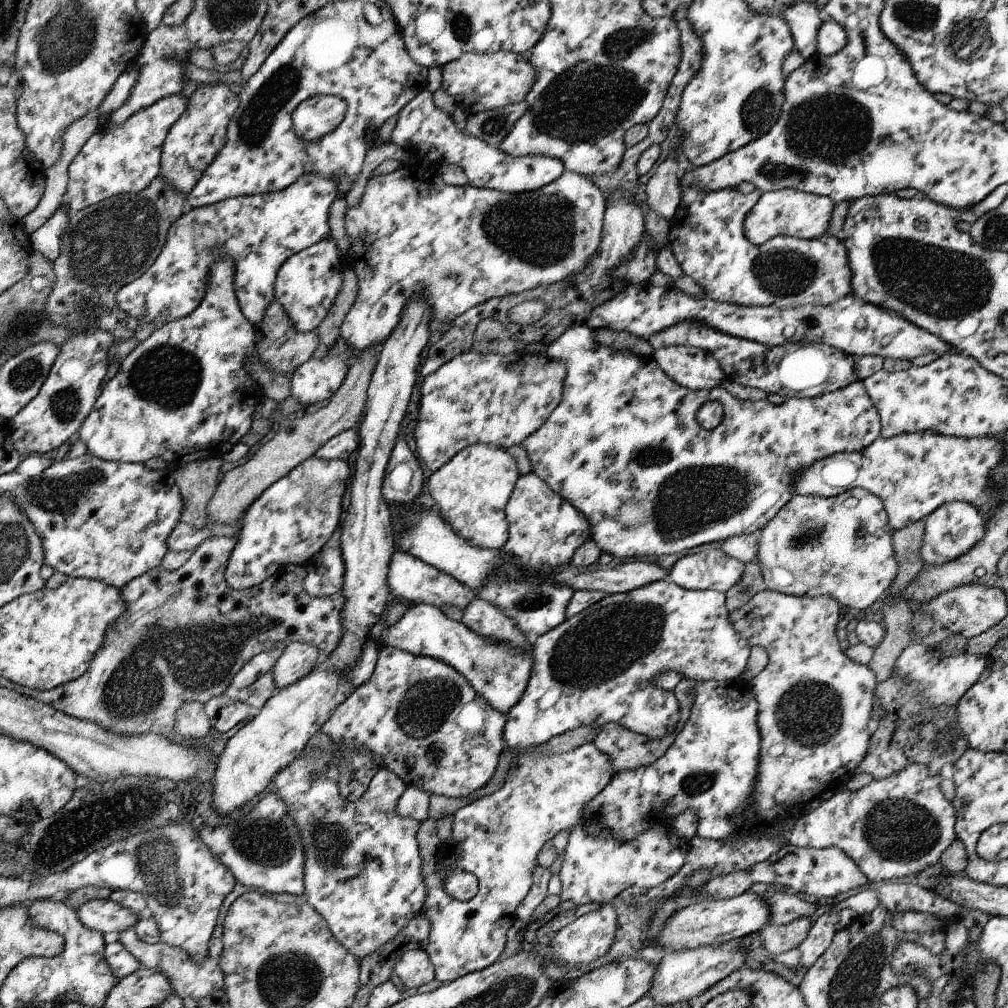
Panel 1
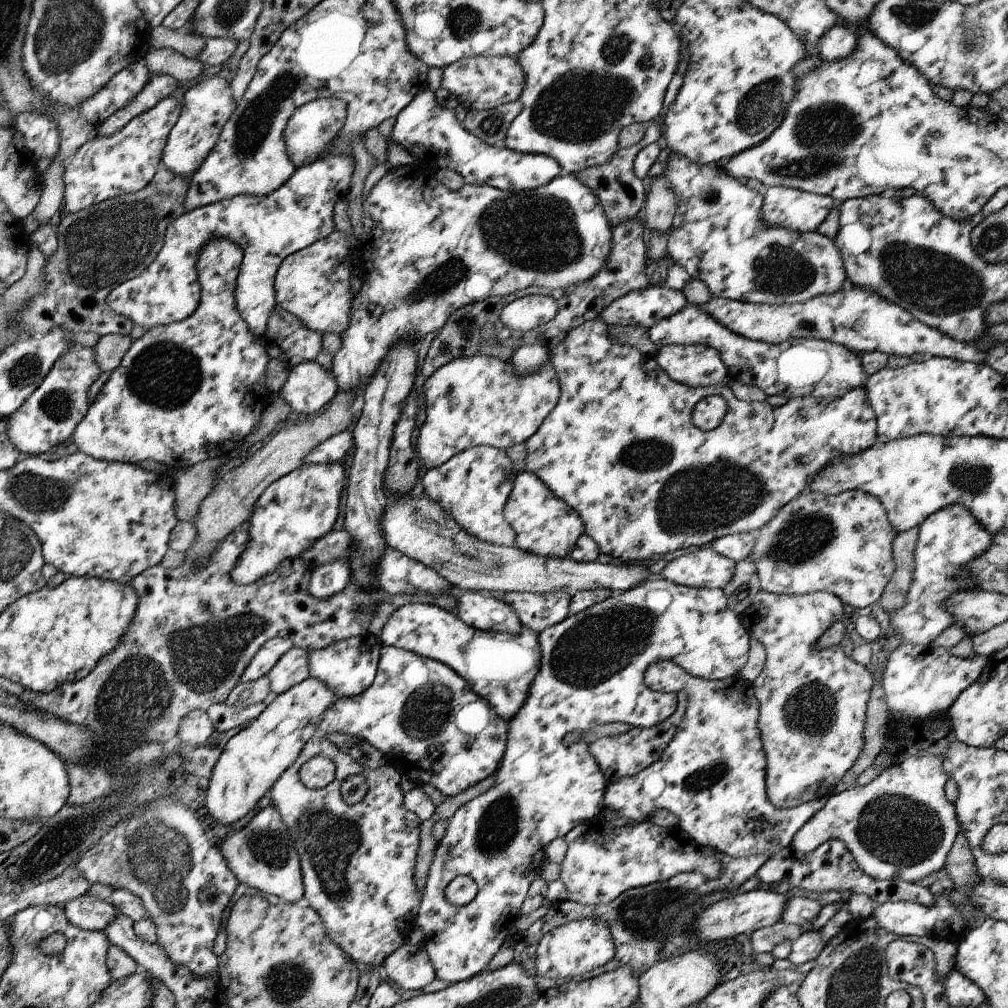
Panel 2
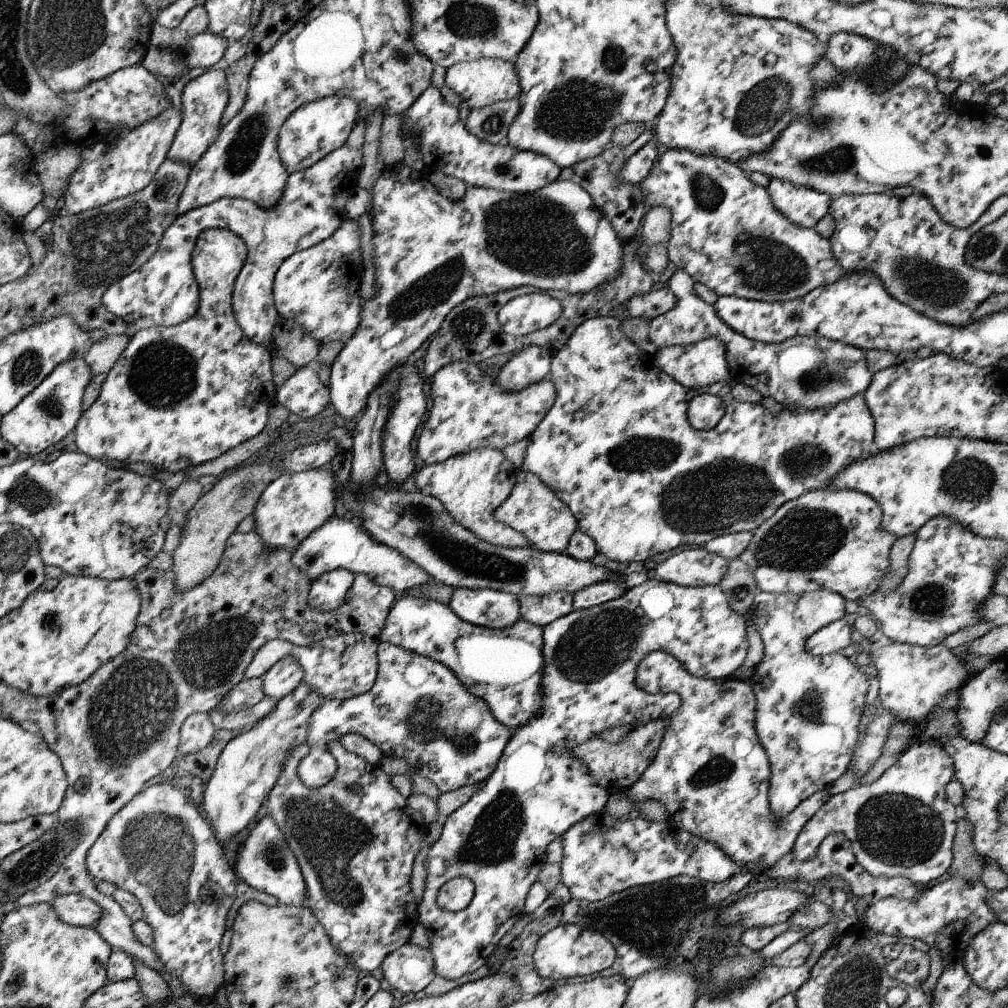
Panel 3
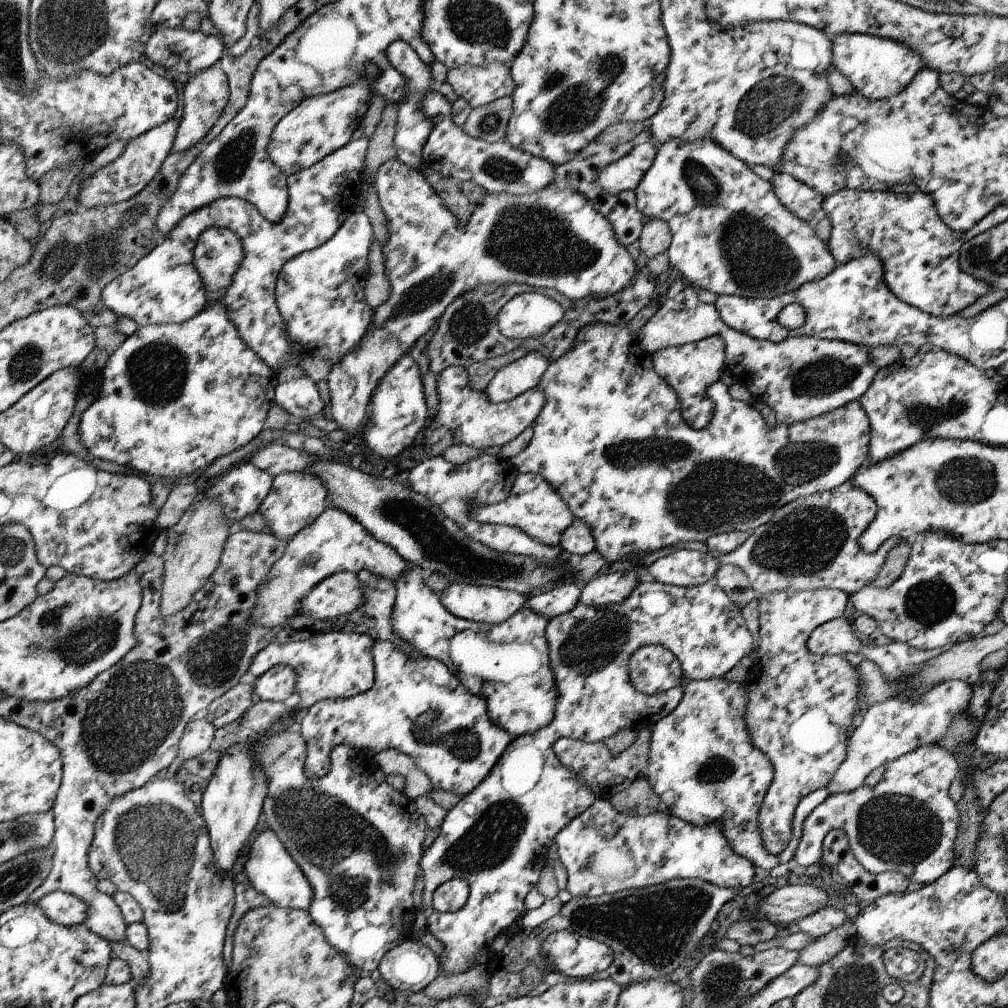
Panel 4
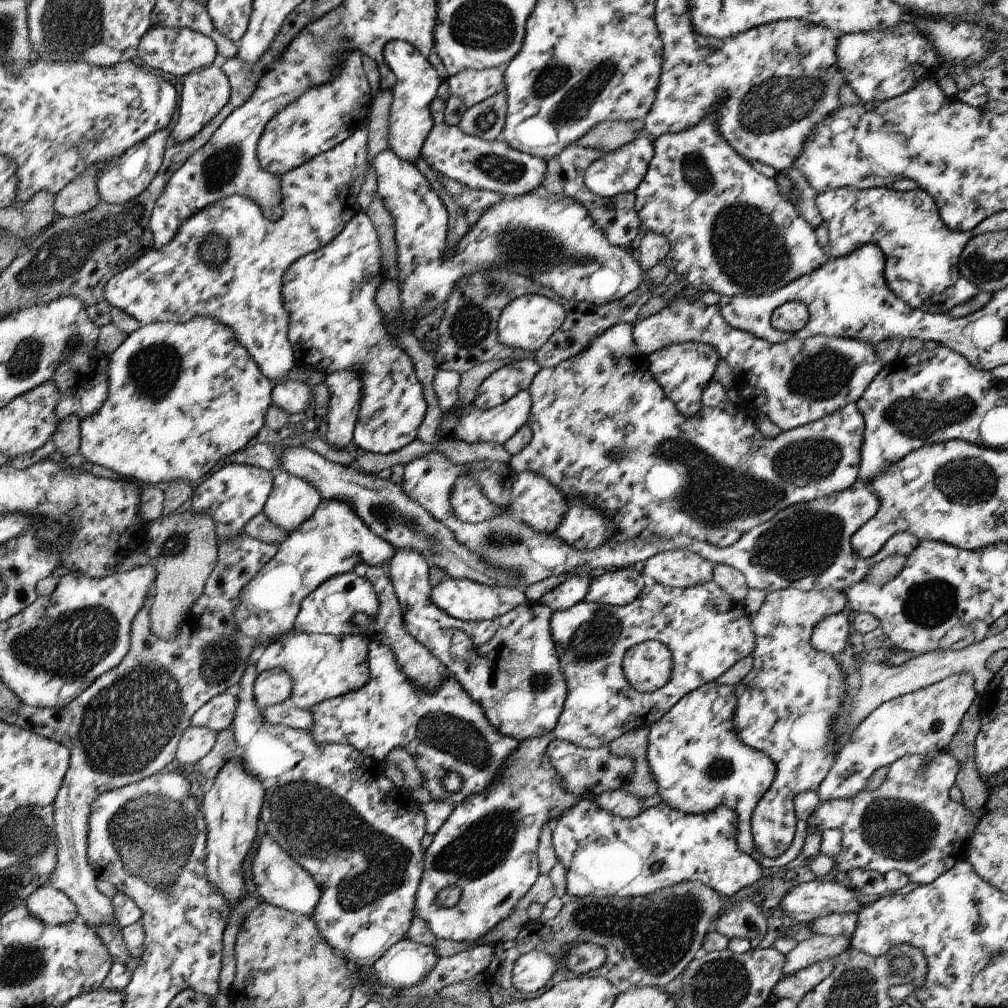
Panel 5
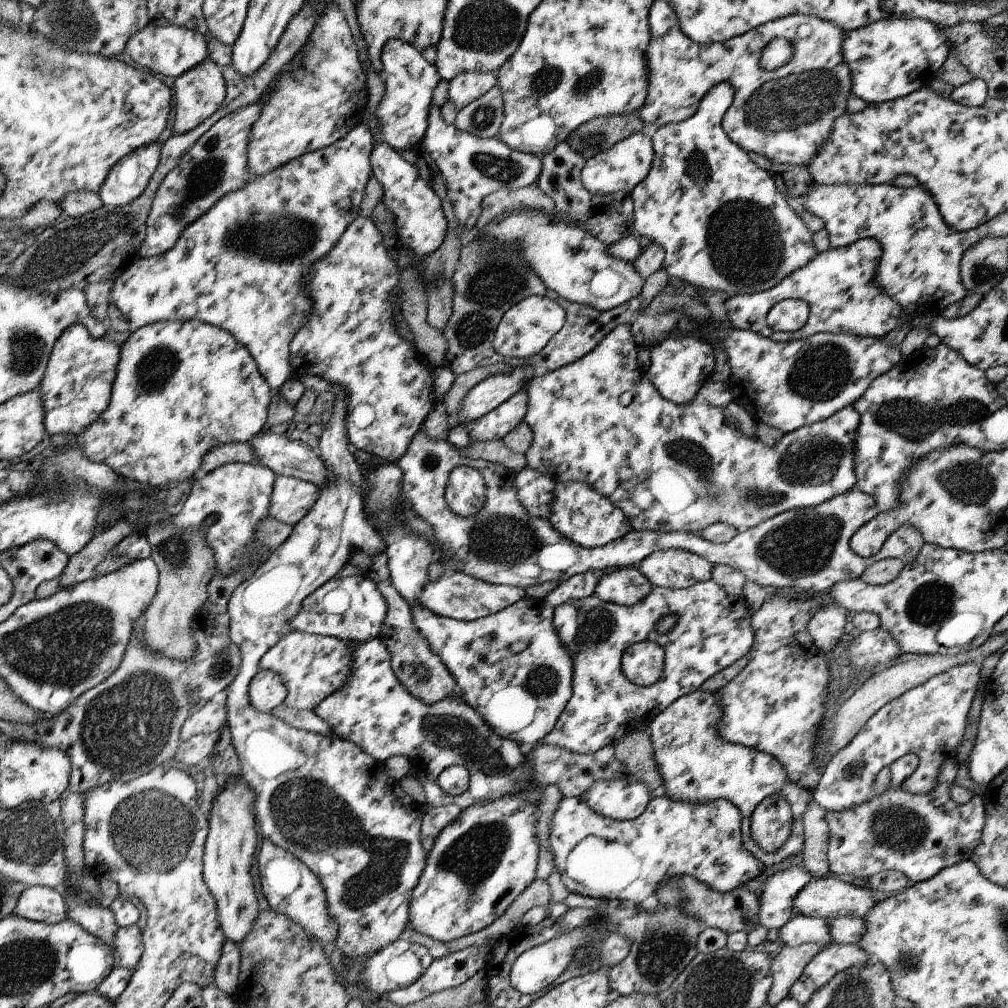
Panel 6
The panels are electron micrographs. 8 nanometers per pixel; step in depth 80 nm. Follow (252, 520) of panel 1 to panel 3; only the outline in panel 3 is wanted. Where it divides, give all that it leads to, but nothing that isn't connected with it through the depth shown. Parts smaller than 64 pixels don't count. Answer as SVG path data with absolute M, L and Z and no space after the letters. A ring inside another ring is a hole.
M326 466L300 472L284 472L264 489L254 511L253 531L263 538L268 547L294 552L299 544L314 531L318 531L334 514L336 504L336 480Z

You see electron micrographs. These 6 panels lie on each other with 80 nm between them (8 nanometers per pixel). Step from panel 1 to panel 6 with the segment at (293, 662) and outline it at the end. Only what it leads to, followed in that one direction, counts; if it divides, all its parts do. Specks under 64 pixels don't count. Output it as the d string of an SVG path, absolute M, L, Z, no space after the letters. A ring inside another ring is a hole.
M260 670L249 688L251 705L259 713L270 713L282 704L288 696L288 686L280 673L273 670Z

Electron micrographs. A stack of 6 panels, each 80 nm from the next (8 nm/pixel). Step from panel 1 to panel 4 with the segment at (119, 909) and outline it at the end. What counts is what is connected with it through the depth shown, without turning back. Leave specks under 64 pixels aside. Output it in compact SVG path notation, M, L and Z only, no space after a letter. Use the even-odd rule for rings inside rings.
M56 890L42 896L36 906L56 924L73 926L82 924L88 918L88 905L71 893Z

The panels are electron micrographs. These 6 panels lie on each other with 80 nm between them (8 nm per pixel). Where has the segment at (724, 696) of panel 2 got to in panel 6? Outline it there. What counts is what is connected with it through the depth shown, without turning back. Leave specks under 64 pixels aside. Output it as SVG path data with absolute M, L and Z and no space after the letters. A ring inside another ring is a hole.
M642 641L628 647L621 658L626 678L635 684L655 684L663 677L665 650L656 642ZM698 689L684 695L652 720L649 724L649 735L653 757L663 778L665 795L672 800L703 805L724 799L735 804L743 815L742 835L745 849L770 868L803 851L805 830L802 818L811 801L811 791L790 783L785 768L771 754L732 743L719 735L718 726L723 718L723 708L717 692ZM772 793L782 793L790 803L793 831L779 851L767 853L754 842L750 826L754 809Z

